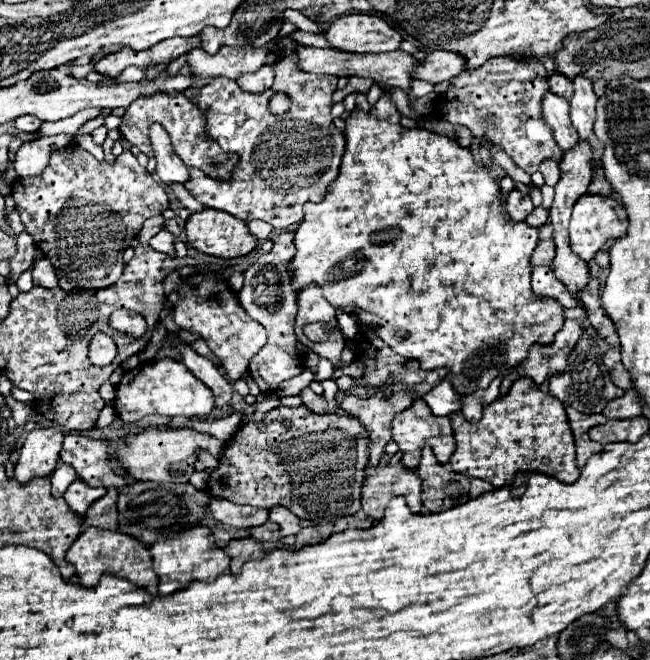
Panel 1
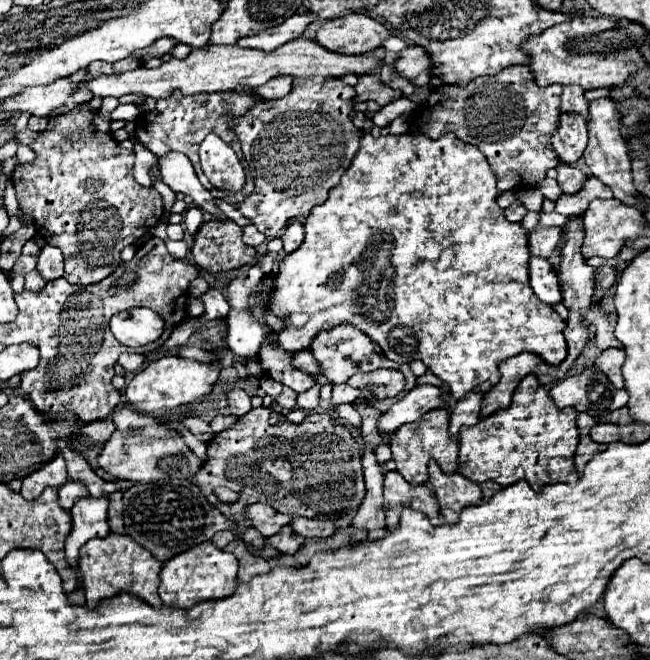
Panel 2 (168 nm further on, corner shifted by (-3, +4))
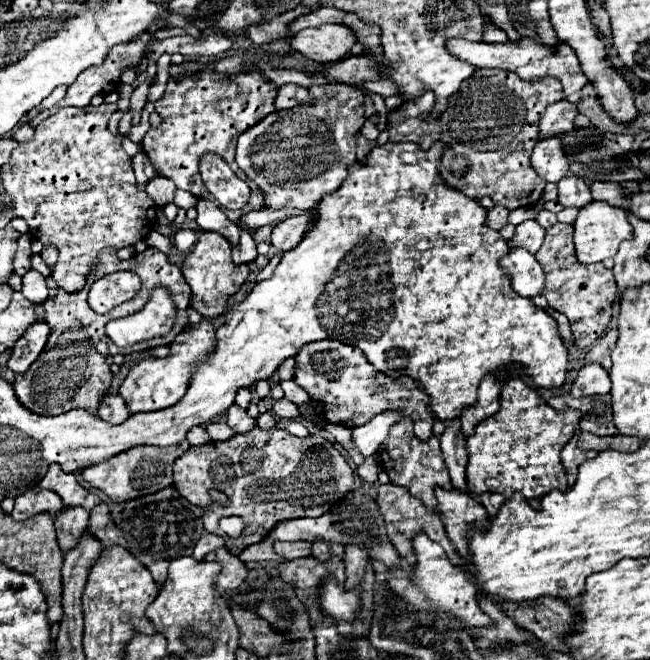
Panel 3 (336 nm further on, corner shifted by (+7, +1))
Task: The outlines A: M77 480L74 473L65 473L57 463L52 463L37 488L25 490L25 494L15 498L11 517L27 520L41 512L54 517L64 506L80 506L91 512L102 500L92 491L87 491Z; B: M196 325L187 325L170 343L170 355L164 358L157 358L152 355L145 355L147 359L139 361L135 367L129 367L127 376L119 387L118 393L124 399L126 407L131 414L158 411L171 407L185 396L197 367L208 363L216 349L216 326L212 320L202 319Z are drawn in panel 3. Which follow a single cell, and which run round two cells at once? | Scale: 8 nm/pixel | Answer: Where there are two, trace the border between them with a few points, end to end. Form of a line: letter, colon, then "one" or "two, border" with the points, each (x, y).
A: two, border (37, 489), (53, 490), (60, 497), (64, 505)
B: one

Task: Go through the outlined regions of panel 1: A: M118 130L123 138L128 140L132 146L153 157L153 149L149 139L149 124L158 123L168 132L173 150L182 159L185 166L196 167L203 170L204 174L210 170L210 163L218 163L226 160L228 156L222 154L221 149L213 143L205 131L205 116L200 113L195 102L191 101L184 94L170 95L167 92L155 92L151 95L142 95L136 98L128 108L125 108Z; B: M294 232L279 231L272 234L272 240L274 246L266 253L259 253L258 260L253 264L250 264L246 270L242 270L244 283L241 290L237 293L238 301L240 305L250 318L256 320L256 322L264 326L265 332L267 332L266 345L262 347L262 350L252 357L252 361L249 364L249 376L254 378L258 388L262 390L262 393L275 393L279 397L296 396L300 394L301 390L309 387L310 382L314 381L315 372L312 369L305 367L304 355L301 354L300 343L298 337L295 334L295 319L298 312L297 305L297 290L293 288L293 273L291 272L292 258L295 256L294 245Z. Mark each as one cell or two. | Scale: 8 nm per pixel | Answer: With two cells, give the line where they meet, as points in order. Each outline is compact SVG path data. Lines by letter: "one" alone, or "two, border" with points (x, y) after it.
A: one
B: two, border (305, 367), (297, 375), (286, 379), (275, 392)

